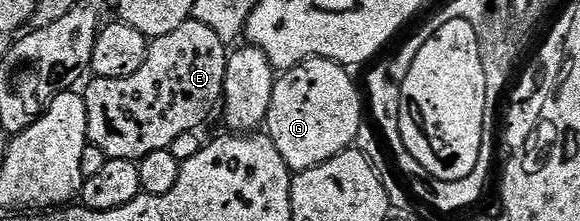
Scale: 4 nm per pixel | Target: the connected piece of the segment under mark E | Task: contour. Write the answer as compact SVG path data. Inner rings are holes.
M190 18L187 22L183 22L183 26L179 26L179 30L171 30L171 34L156 37L149 45L149 53L143 62L143 66L139 66L139 70L135 70L135 74L131 74L131 78L103 78L98 76L90 79L89 89L84 89L83 92L87 106L88 143L99 146L99 150L103 150L106 158L111 160L136 160L139 162L144 156L155 150L168 149L171 142L175 142L175 138L179 138L179 134L197 132L200 129L200 124L212 114L213 107L216 104L218 107L222 103L225 94L225 75L227 74L228 61L229 52L227 51L226 41L221 40L219 34L215 34L215 30L211 30L211 26L203 26L203 22L198 20Z

